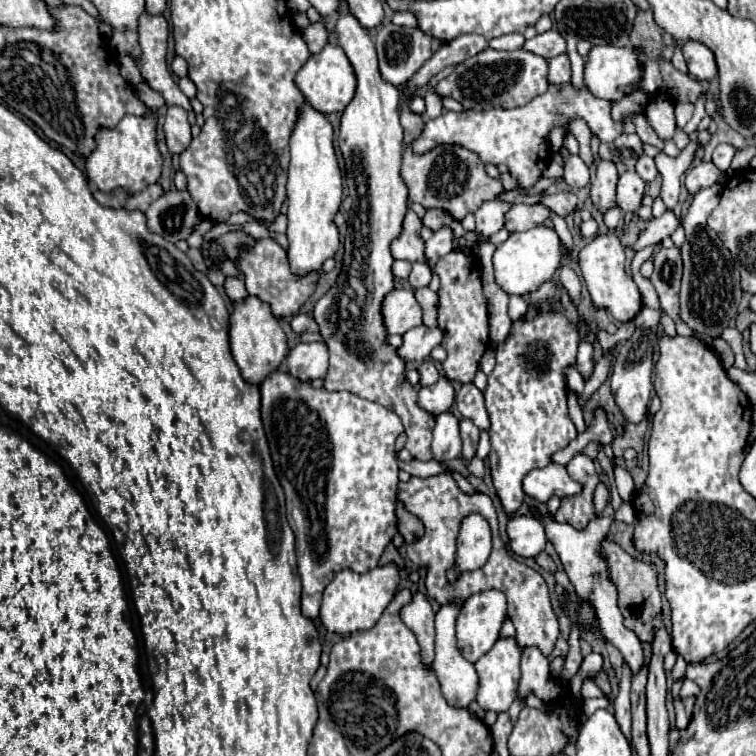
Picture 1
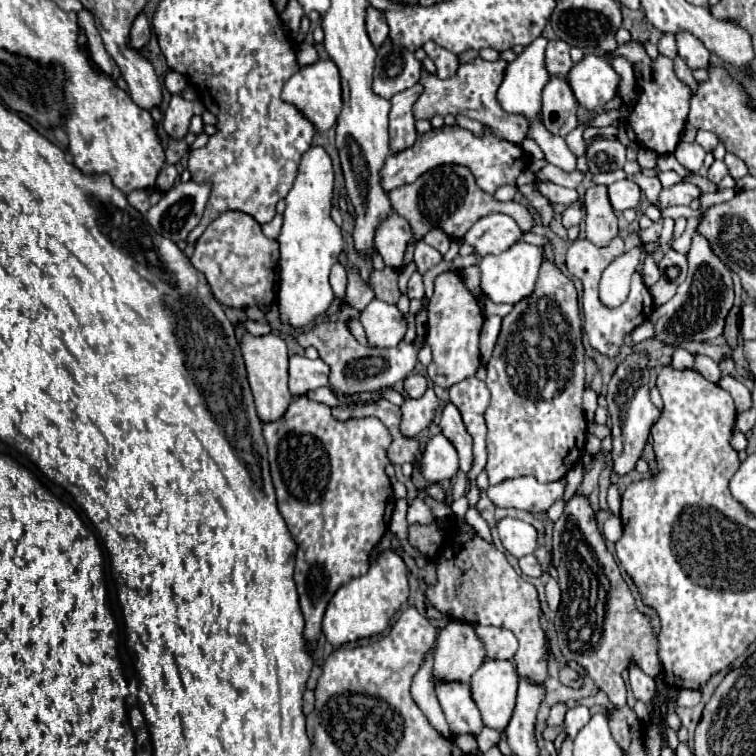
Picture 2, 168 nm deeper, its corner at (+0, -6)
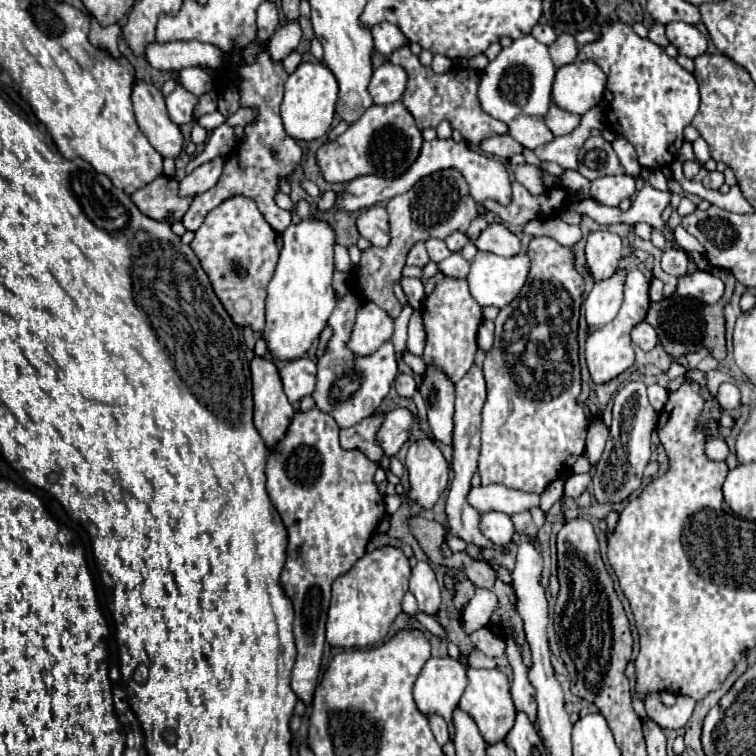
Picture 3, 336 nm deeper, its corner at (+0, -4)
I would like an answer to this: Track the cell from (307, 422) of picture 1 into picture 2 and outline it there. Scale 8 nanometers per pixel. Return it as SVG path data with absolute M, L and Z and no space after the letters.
M305 395L291 401L281 419L263 423L263 435L269 449L271 477L277 491L279 511L297 543L295 581L301 611L305 615L303 635L309 649L313 649L315 639L321 633L321 619L329 599L343 583L367 573L369 555L389 527L391 513L395 509L395 495L385 467L389 465L387 449L393 439L381 419L361 417L339 421L331 415L331 407L315 403Z

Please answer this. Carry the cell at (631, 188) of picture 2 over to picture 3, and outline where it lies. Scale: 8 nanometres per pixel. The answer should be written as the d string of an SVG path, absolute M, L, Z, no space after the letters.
M605 175L595 179L591 185L589 195L611 207L617 207L623 199L629 199L635 193L635 179L629 175Z

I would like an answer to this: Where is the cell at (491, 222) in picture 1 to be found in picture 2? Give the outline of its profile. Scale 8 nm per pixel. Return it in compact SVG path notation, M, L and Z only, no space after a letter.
M489 213L481 217L465 235L463 241L473 245L479 255L501 253L521 237L521 229L505 213Z

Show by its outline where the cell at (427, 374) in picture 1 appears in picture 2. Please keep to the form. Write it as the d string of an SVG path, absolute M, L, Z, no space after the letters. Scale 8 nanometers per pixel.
M409 375L405 379L405 393L409 397L421 397L427 391L427 379L423 375Z

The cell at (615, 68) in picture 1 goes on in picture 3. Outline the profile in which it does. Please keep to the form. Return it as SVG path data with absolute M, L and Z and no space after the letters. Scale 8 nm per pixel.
M573 61L555 73L551 101L569 113L585 115L605 93L605 73L593 61Z

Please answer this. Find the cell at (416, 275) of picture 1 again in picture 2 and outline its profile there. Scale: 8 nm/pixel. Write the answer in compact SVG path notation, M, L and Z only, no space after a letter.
M413 273L411 279L409 279L409 285L407 285L407 295L409 299L423 299L425 295L425 287L423 287L423 277L421 273Z

